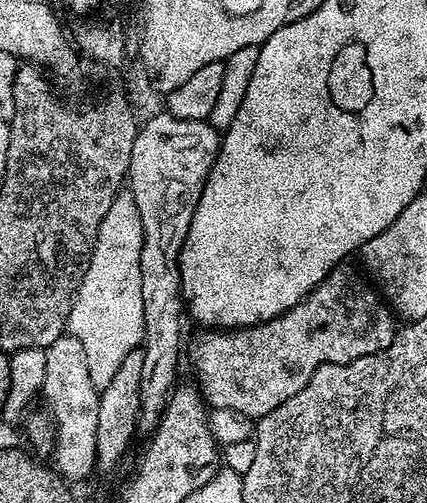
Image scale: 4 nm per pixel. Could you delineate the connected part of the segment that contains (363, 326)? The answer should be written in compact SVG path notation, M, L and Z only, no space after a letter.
M338 264L303 301L271 320L258 326L198 333L201 372L195 382L201 385L208 405L214 410L231 408L231 412L259 420L295 396L299 388L307 388L307 380L323 364L347 364L387 348L395 333L395 314L366 282L349 264Z

